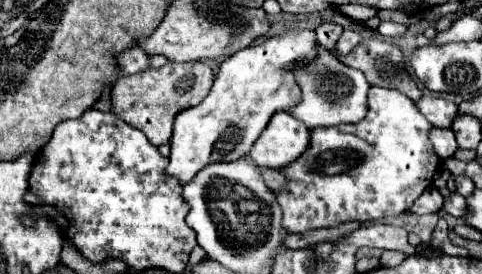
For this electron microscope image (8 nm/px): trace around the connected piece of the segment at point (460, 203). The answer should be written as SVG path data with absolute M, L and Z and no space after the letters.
M450 193L446 199L444 199L444 211L454 215L454 217L462 217L466 213L466 201L460 193Z

